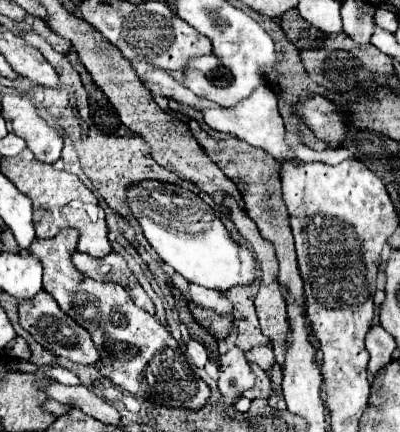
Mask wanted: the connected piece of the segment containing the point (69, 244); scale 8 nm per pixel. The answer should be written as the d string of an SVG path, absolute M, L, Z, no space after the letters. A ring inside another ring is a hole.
M64 229L54 239L36 239L28 253L36 255L44 265L44 291L58 301L66 315L70 315L92 335L92 341L102 357L102 361L98 361L98 367L102 367L98 369L102 377L156 405L190 411L202 409L210 397L210 389L192 371L172 333L150 313L136 307L120 285L94 281L82 275L70 261L76 245L78 231Z

